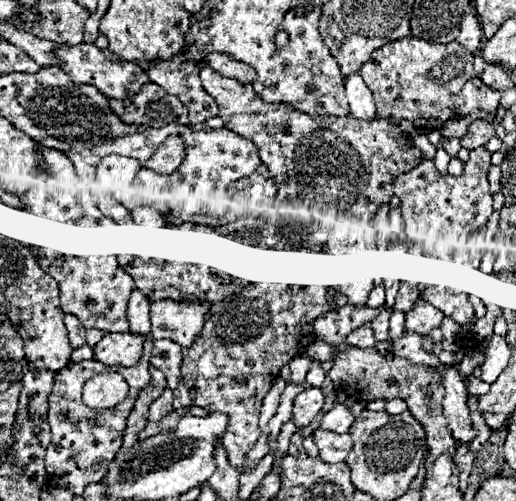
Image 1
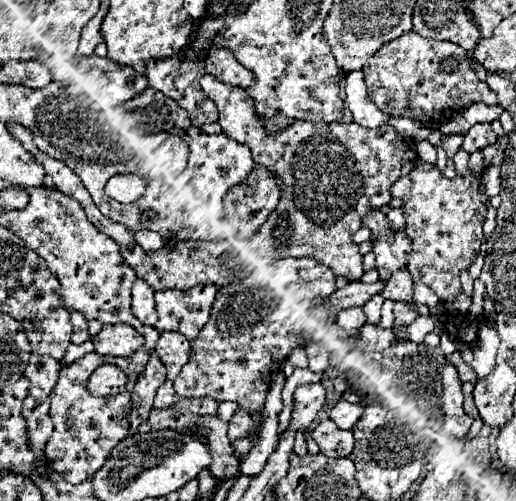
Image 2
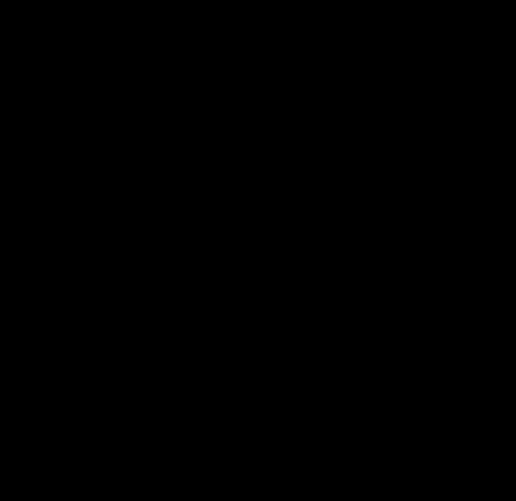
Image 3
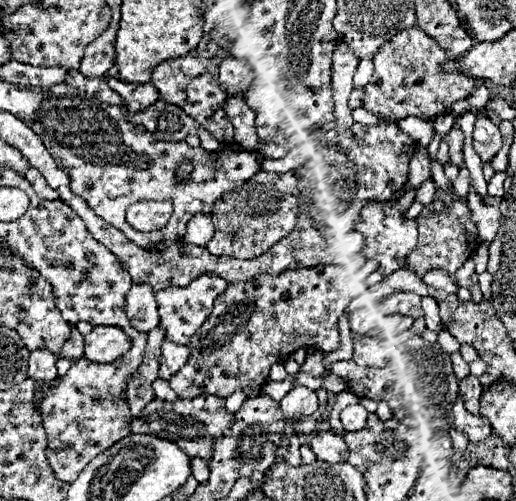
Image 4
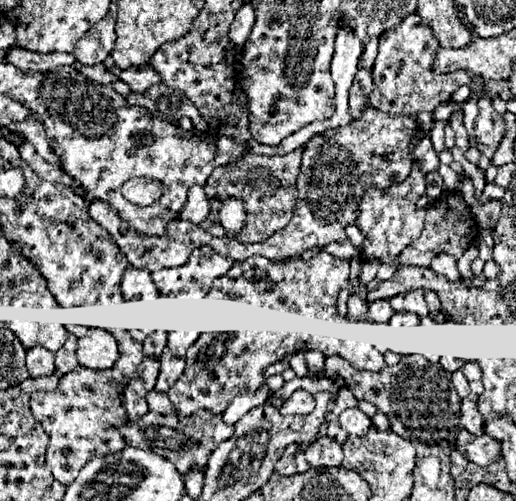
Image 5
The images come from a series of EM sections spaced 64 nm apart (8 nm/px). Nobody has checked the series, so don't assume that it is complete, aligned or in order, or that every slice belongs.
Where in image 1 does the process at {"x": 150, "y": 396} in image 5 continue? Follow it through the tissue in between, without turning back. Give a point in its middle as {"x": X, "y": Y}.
{"x": 162, "y": 406}

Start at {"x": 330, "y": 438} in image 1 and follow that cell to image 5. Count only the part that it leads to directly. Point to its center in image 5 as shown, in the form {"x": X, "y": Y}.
{"x": 322, "y": 452}

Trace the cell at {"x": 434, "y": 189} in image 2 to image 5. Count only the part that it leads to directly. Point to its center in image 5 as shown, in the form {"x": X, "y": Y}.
{"x": 449, "y": 229}

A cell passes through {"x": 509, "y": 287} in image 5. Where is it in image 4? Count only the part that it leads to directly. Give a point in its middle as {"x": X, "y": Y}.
{"x": 512, "y": 254}

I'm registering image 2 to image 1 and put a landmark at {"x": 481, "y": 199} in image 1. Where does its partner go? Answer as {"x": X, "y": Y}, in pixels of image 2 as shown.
{"x": 480, "y": 201}

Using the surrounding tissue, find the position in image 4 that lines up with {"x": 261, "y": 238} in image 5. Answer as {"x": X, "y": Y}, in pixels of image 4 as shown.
{"x": 264, "y": 256}

